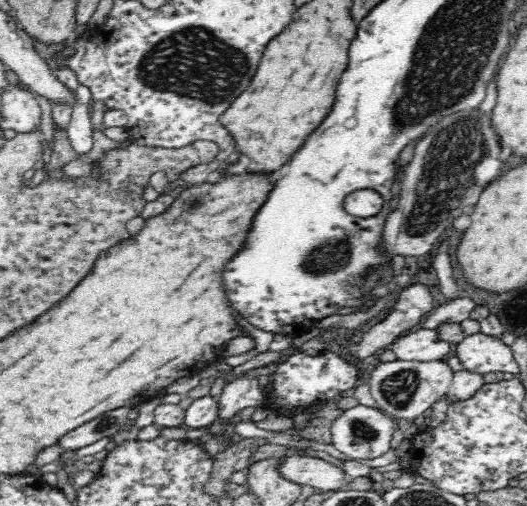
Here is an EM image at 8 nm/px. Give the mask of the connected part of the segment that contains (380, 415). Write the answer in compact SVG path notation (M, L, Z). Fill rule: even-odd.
M355 405L351 409L343 410L341 415L337 415L331 423L331 444L348 460L373 460L385 455L390 451L390 443L394 435L393 419L385 412L365 407L365 405Z

